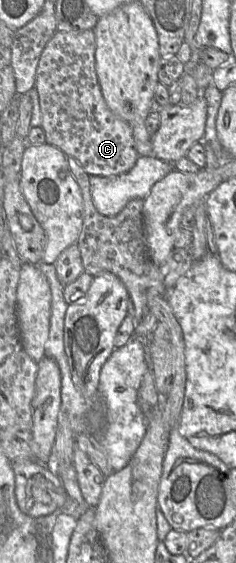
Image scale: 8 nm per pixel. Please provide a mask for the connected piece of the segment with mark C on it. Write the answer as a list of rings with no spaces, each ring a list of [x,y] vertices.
[[[94,30],[56,31],[45,46],[36,71],[35,87],[46,143],[75,158],[89,176],[129,172],[139,157],[131,126],[108,108],[95,69]]]

